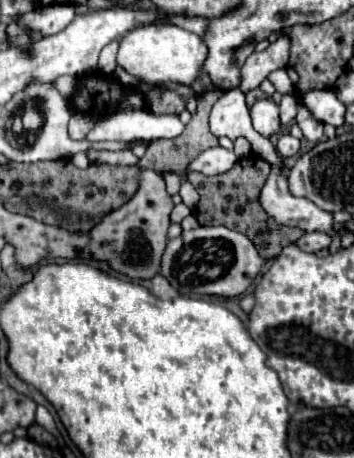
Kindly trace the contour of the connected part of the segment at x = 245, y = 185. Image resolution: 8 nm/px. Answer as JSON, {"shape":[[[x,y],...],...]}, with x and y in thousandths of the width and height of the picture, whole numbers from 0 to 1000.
{"shape":[[[712,341],[706,345],[684,345],[667,354],[667,367],[616,380],[616,384],[576,384],[559,376],[537,376],[531,380],[531,397],[548,402],[548,410],[559,415],[571,441],[576,441],[576,493],[644,493],[655,502],[689,507],[729,541],[740,563],[774,563],[797,550],[802,537],[831,533],[859,507],[842,498],[808,498],[791,493],[768,480],[768,472],[757,472],[746,463],[746,454],[734,454],[734,410],[746,410],[746,393],[757,393],[757,376],[763,376],[763,358],[734,345],[734,341]]]}

